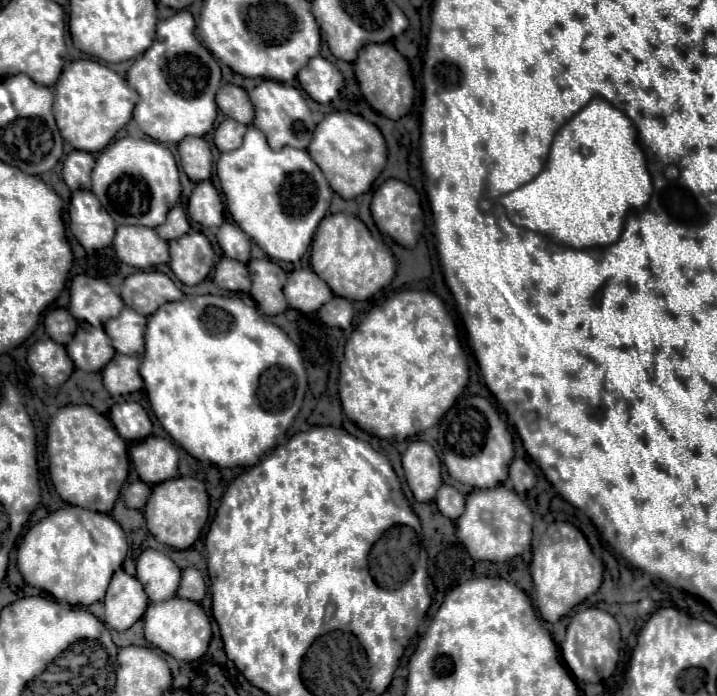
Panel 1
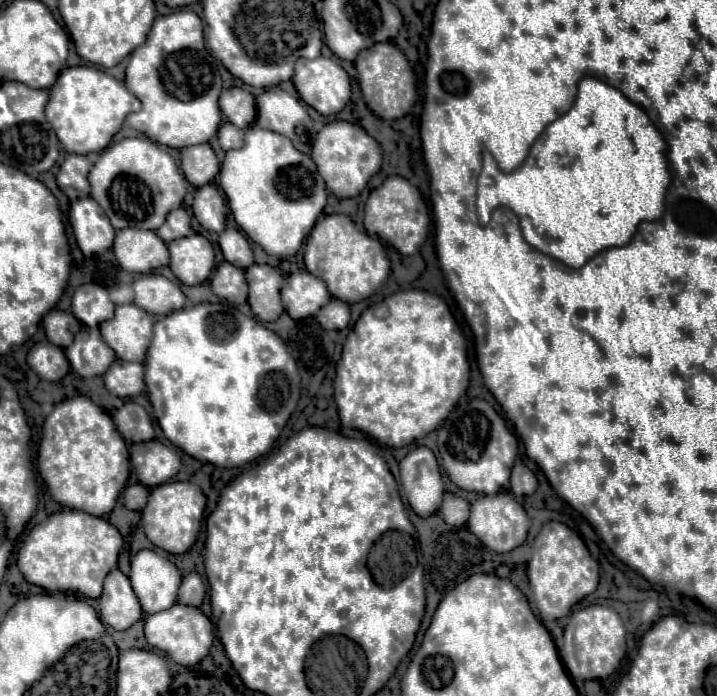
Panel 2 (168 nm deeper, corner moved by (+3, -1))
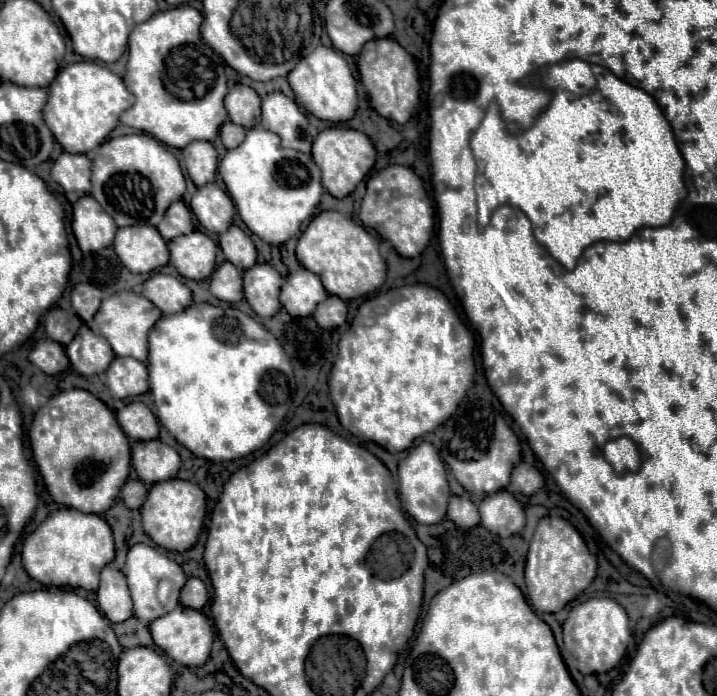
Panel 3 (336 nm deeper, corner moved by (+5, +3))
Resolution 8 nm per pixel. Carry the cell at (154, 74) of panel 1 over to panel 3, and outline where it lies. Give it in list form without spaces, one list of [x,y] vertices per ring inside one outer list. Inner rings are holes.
[[[183,5],[169,11],[159,11],[151,19],[139,23],[129,37],[129,61],[125,73],[125,85],[135,95],[135,103],[121,113],[121,123],[145,131],[157,141],[183,149],[191,141],[213,141],[227,121],[227,111],[223,107],[223,99],[227,95],[227,83],[215,83],[213,61],[209,57],[209,47],[203,43],[199,27],[201,13],[195,7]]]

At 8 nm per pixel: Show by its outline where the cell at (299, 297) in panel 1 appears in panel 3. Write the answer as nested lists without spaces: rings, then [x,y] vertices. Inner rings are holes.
[[[303,267],[291,273],[281,287],[281,305],[293,317],[311,315],[315,307],[323,303],[327,297],[329,295],[323,289],[323,283],[319,281],[319,277],[315,277],[315,273]]]

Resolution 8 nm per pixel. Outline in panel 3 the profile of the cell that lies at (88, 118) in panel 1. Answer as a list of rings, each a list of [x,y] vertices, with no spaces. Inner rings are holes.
[[[79,61],[63,67],[49,85],[45,121],[67,153],[87,153],[105,141],[105,137],[117,127],[119,115],[133,103],[135,97],[119,75],[99,63]]]

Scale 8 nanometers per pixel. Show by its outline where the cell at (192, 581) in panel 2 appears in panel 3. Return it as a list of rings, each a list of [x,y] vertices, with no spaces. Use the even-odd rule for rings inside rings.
[[[191,577],[187,581],[187,585],[183,587],[183,593],[181,593],[181,605],[185,607],[191,607],[191,609],[203,609],[203,605],[209,601],[209,593],[207,593],[207,587],[201,579],[197,577]]]

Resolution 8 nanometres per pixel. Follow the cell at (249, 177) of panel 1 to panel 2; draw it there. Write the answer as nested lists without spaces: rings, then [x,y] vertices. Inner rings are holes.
[[[257,125],[245,129],[245,145],[241,149],[225,153],[219,173],[219,187],[225,191],[231,213],[241,231],[249,235],[249,239],[253,239],[257,245],[261,245],[265,253],[281,259],[291,259],[299,251],[305,237],[311,233],[317,217],[323,213],[327,201],[327,187],[313,159],[297,151],[287,137],[269,129],[261,129]]]

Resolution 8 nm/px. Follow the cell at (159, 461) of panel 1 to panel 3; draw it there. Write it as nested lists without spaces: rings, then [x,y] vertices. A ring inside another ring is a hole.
[[[159,439],[133,443],[133,467],[143,483],[173,479],[179,471],[179,453]]]

